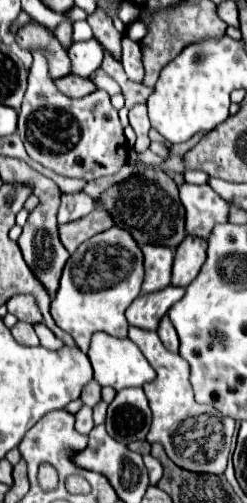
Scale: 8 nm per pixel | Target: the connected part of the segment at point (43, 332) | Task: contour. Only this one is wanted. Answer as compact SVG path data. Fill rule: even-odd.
M44 323L34 325L34 329L36 329L36 335L38 335L38 339L40 339L40 345L42 345L42 347L46 347L46 349L58 349L60 345L64 345L60 339L56 339L56 337L54 337L54 333L52 333Z

